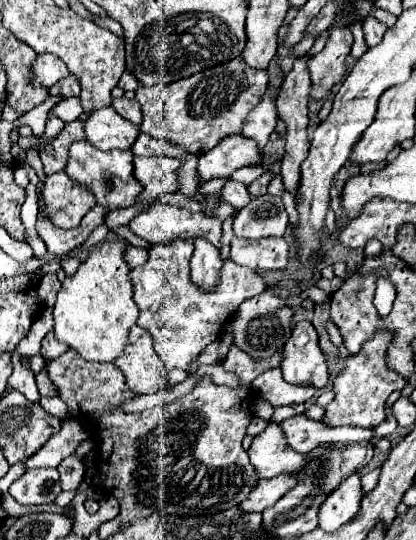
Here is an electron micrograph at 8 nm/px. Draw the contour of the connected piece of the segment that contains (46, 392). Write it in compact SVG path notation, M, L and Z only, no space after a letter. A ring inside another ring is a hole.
M42 370L40 372L40 382L36 382L38 384L38 390L40 390L40 394L42 396L54 396L56 394L56 388L52 386L52 382L48 380L48 374L46 374L46 370Z

